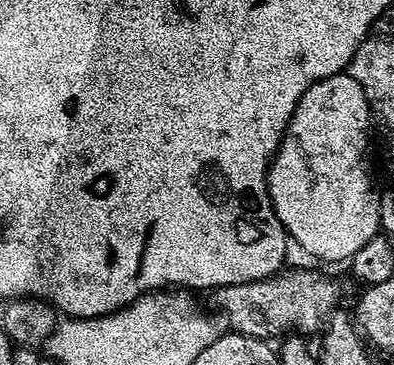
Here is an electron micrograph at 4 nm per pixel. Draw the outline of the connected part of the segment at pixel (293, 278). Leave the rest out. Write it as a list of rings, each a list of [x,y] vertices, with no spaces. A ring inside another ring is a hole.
[[[291,270],[277,273],[266,280],[254,281],[251,284],[229,284],[224,288],[227,292],[237,292],[245,304],[253,304],[253,308],[262,311],[269,325],[270,335],[279,331],[292,330],[303,334],[320,331],[326,320],[338,307],[339,288],[331,280],[321,280],[315,272],[309,270]]]

